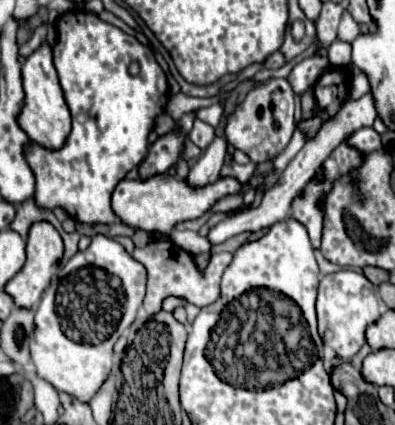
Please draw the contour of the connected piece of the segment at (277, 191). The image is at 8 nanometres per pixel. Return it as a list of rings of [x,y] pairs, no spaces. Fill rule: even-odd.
[[[364,94],[360,100],[346,100],[346,102],[340,106],[340,110],[338,110],[332,118],[324,120],[322,126],[320,126],[320,130],[318,130],[310,140],[306,140],[304,148],[290,160],[290,164],[286,166],[286,170],[282,172],[282,176],[276,180],[276,184],[274,184],[272,188],[268,188],[268,192],[266,192],[264,198],[262,198],[262,204],[260,204],[258,208],[250,208],[250,210],[246,210],[246,212],[240,212],[240,214],[236,214],[236,216],[230,216],[230,218],[218,222],[214,228],[208,230],[208,236],[206,236],[208,242],[210,242],[212,246],[216,246],[216,244],[222,244],[224,240],[228,240],[228,238],[232,238],[232,236],[236,236],[236,234],[242,234],[242,232],[256,232],[256,230],[268,228],[268,226],[272,226],[272,224],[276,224],[276,222],[288,218],[296,194],[298,194],[304,186],[308,186],[308,182],[312,180],[312,176],[316,174],[316,170],[318,170],[318,168],[322,166],[322,162],[332,154],[332,150],[334,150],[348,134],[352,134],[354,130],[364,128],[364,126],[372,126],[374,120],[376,120],[376,108],[374,108],[374,104],[372,104],[372,94]]]

